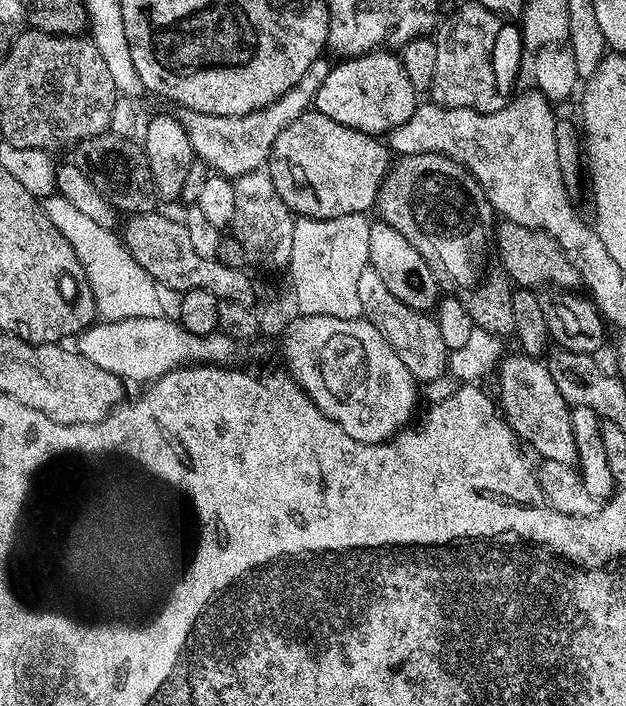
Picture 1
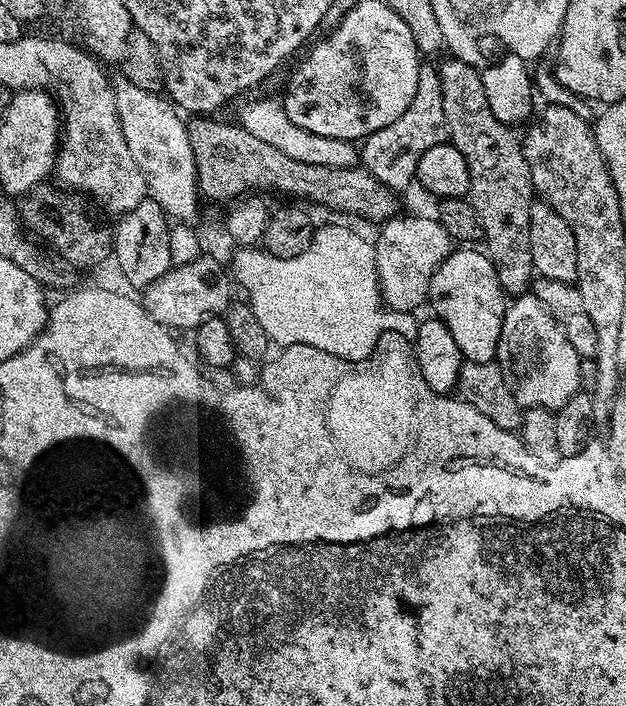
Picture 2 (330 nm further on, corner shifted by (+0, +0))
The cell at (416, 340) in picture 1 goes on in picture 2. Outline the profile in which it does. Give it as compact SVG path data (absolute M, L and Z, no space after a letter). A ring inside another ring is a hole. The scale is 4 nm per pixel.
M397 214L379 225L380 237L375 237L376 273L381 301L389 311L408 312L428 299L429 284L438 265L454 251L454 241L439 220L428 216Z

